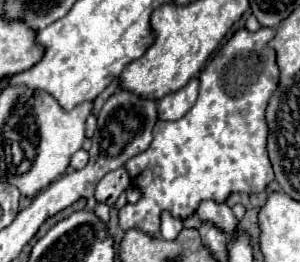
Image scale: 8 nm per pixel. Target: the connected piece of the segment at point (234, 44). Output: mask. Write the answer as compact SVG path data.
M238 28L234 36L214 54L214 58L200 72L200 92L196 104L176 122L156 122L154 140L148 150L126 162L126 170L132 176L132 182L140 188L142 200L138 204L126 204L120 210L120 226L124 230L140 228L152 236L160 234L160 210L168 210L176 218L186 218L192 214L202 200L224 202L232 192L240 194L256 194L266 190L266 186L274 180L272 164L268 160L268 124L264 120L264 112L272 92L276 92L276 84L280 82L280 68L276 62L274 48L268 46L268 40L276 34L276 28L260 28L256 32L248 32L246 28Z

